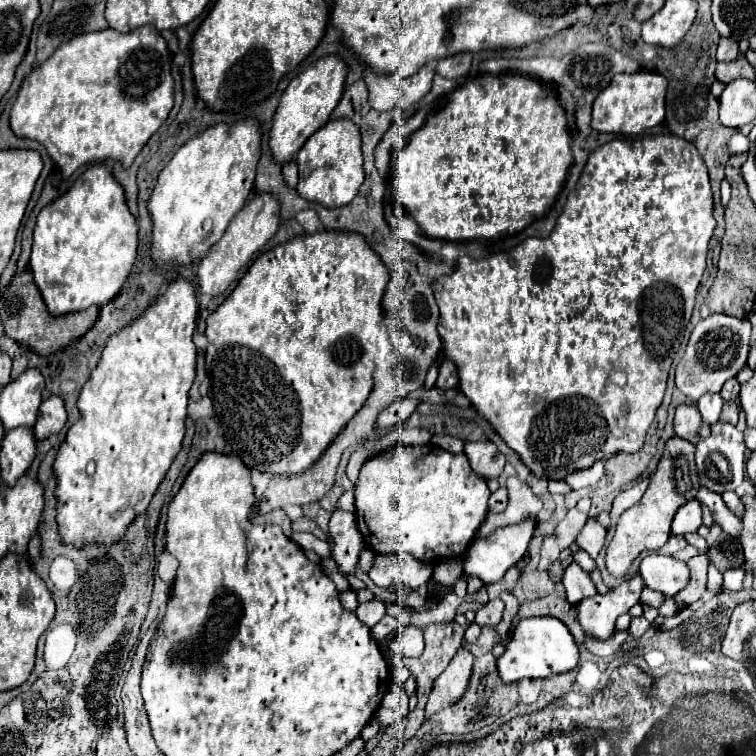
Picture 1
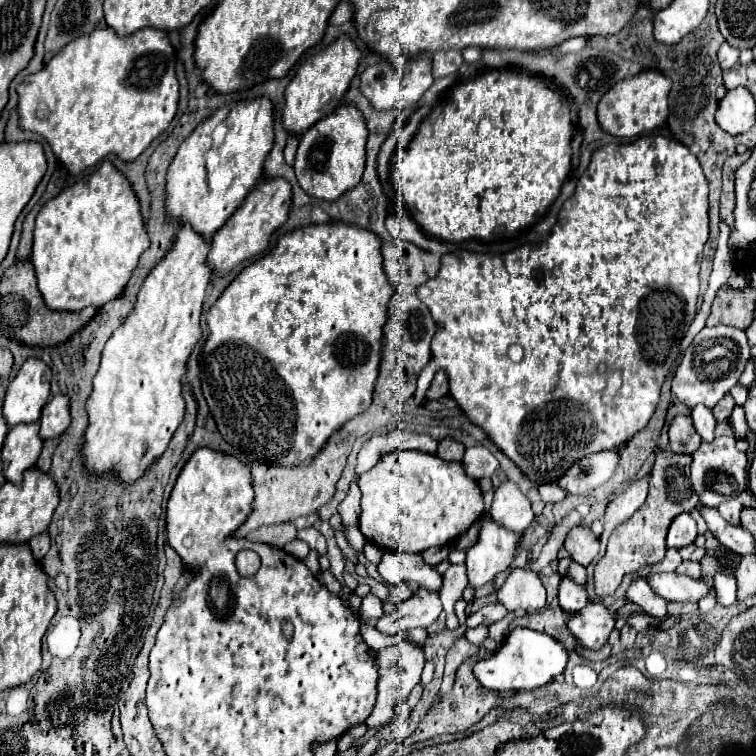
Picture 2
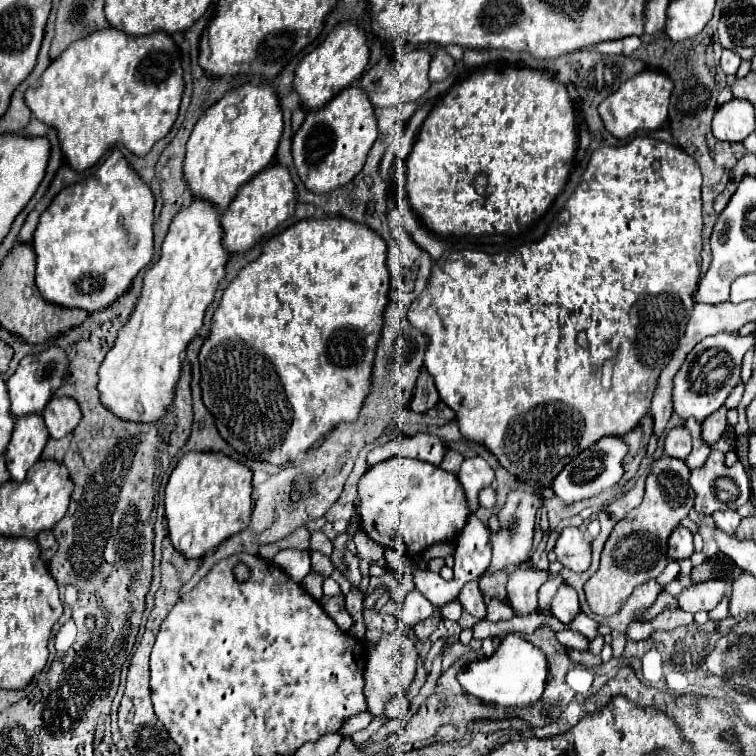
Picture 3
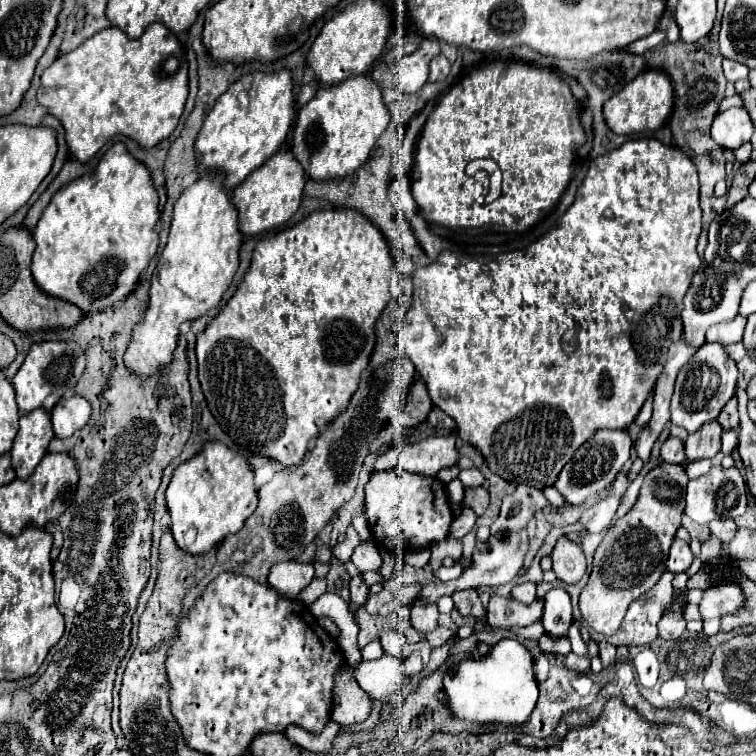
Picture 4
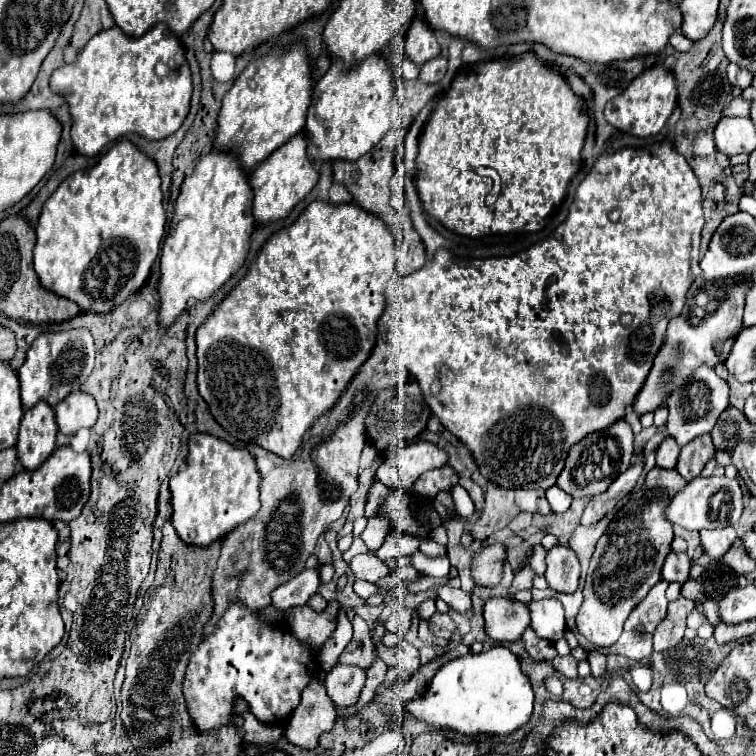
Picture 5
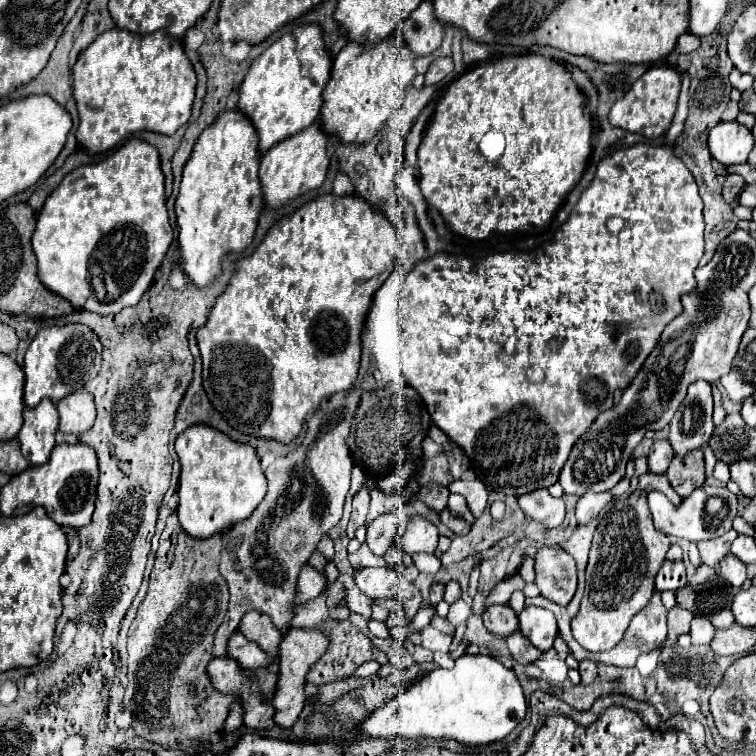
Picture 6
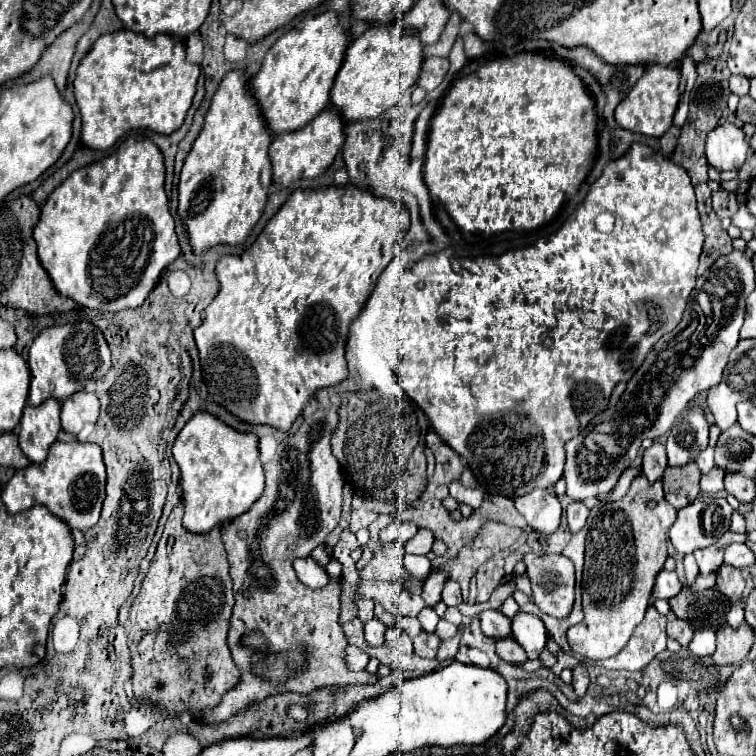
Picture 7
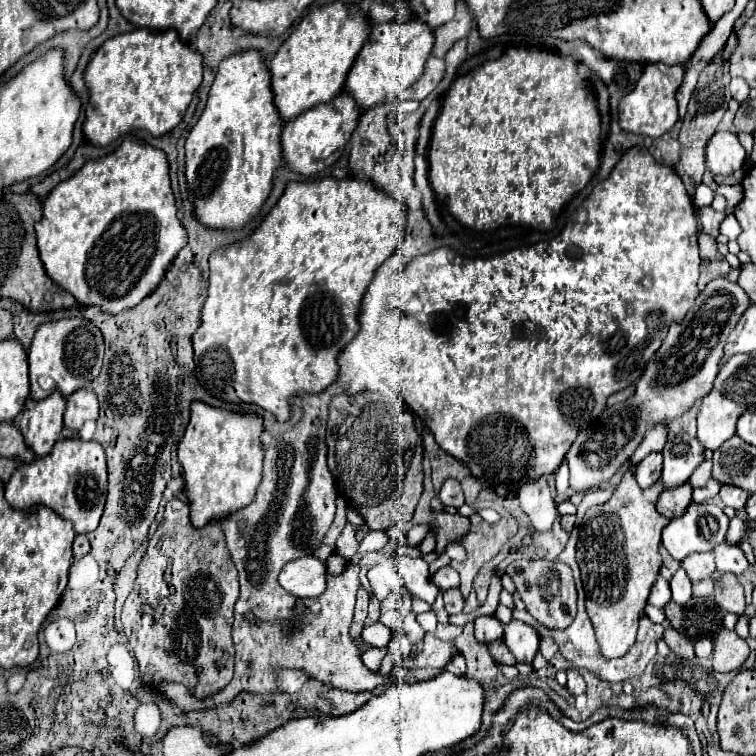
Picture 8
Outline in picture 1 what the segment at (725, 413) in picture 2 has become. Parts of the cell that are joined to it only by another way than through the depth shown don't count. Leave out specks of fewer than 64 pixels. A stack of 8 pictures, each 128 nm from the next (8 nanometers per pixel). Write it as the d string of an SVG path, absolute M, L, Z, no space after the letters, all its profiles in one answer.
M732 378L732 380L728 380L728 382L722 386L720 396L722 396L724 402L730 402L730 400L736 400L736 398L738 398L738 392L740 392L740 384Z

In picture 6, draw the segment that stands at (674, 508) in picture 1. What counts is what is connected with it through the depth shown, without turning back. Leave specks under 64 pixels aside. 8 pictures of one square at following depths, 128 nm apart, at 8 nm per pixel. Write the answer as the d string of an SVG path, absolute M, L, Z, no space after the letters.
M646 472L638 478L638 488L628 498L608 504L608 510L600 516L596 526L590 546L590 560L586 566L582 606L572 618L572 636L588 652L612 650L624 636L630 620L644 610L654 594L654 578L666 558L670 540L652 524L646 502L646 494L650 490L660 490L674 506L682 502L680 496L670 488L666 476Z

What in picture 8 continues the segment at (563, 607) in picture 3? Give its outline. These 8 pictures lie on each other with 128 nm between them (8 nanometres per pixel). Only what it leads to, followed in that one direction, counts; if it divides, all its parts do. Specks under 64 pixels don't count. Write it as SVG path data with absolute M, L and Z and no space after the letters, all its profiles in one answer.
M510 620L506 626L504 626L504 644L508 646L508 650L514 654L516 662L524 662L524 664L530 664L534 654L538 652L538 634L534 628L530 628L528 624L524 622L518 622L518 620Z

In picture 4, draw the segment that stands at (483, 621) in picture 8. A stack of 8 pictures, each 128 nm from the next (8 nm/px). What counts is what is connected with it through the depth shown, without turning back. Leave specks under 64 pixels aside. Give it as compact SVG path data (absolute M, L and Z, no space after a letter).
M490 596L490 604L486 610L486 622L494 630L510 630L514 626L526 628L538 622L542 616L542 600L534 600L532 604L516 602L514 598Z

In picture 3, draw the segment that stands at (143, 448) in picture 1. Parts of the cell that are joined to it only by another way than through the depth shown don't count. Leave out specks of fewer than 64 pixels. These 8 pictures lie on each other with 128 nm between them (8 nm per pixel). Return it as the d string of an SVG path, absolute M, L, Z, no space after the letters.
M194 198L172 220L168 236L162 244L162 256L144 276L144 288L136 304L136 310L132 312L126 326L118 332L116 344L112 346L112 350L108 352L106 360L102 362L98 370L100 374L98 390L100 390L102 404L110 408L116 416L124 420L154 422L170 406L172 396L174 396L174 386L176 386L176 380L180 376L180 366L182 366L180 354L186 350L188 342L200 330L204 312L214 302L218 284L226 276L226 264L228 264L230 254L228 250L224 250L224 244L220 242L220 238L224 236L220 218L222 218L222 212L212 202Z

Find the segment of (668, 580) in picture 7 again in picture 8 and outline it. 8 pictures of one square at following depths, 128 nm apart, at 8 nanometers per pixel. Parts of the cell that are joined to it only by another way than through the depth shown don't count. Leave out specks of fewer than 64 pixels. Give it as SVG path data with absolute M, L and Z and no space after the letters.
M658 576L654 586L652 586L652 592L650 592L650 598L648 598L648 604L650 606L656 606L656 608L664 608L670 600L670 586L668 586L668 580Z

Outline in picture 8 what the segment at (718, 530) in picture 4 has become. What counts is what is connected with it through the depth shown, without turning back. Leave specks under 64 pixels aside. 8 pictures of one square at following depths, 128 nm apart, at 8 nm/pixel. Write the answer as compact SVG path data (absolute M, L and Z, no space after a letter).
M712 552L690 554L690 556L686 556L686 558L680 562L680 566L686 570L686 574L688 574L688 578L690 578L690 582L692 582L692 584L694 584L694 582L698 582L698 580L708 578L708 576L716 570Z

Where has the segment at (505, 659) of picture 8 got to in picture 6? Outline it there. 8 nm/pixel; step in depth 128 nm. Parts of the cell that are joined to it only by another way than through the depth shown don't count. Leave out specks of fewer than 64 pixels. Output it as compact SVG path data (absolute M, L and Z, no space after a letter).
M522 632L510 634L510 636L506 638L506 646L508 646L508 650L510 650L510 656L512 656L516 662L520 662L520 664L532 664L532 662L536 662L536 660L542 656L542 652L540 652L538 648L534 648L534 646L522 636Z

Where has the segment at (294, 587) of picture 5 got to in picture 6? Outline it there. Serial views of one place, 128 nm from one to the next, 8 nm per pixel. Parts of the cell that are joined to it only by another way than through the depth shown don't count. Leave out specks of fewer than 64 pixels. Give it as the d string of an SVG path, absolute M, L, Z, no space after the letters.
M304 566L300 570L300 578L298 578L298 602L304 604L316 596L320 596L326 590L326 578L322 572L316 572L312 566Z

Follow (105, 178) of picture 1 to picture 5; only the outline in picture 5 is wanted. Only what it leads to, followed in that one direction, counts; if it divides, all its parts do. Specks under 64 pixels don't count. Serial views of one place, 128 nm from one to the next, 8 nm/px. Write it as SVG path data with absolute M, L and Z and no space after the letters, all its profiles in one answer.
M120 140L92 168L68 176L44 204L36 226L34 270L46 290L76 302L84 312L110 312L144 286L164 232L166 212L162 208L158 166L136 144Z

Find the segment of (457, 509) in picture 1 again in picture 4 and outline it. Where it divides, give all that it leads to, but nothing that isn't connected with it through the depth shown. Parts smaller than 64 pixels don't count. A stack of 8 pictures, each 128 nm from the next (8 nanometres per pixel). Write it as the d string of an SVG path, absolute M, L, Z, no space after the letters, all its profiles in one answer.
M406 470L372 474L370 482L366 484L366 518L376 544L388 552L396 552L396 548L422 548L444 540L452 524L444 484L440 484L436 478L424 478Z

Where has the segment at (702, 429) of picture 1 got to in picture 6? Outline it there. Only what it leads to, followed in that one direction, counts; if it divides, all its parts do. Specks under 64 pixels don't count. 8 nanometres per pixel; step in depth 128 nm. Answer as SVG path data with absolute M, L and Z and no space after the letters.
M656 440L650 448L650 454L648 454L648 470L652 474L666 474L672 458L674 458L674 452L672 452L670 442L668 440Z

